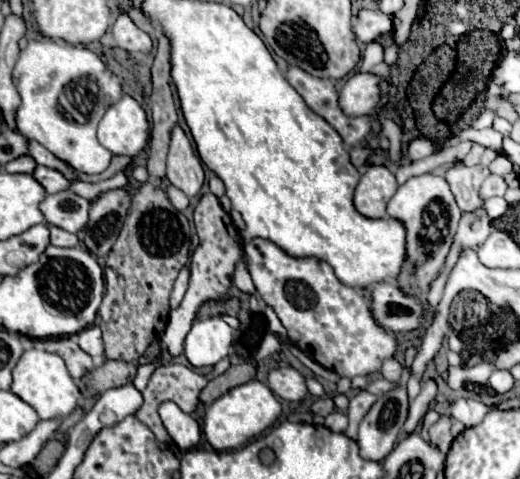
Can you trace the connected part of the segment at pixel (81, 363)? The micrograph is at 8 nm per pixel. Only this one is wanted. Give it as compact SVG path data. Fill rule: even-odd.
M52 338L52 340L34 340L34 346L44 348L46 352L58 354L70 372L74 380L80 380L84 374L88 374L94 368L94 360L90 354L86 354L74 338Z

